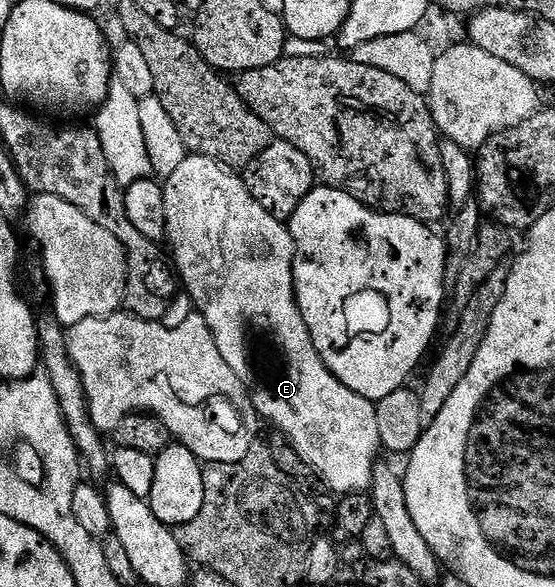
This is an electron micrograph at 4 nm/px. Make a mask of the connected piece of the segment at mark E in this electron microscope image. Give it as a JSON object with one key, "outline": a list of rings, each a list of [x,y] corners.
{"outline":[[[186,156],[185,161],[179,163],[175,175],[171,175],[164,182],[163,188],[165,190],[165,210],[167,211],[165,235],[167,245],[173,248],[173,257],[177,260],[175,269],[179,274],[180,284],[193,301],[196,312],[200,313],[202,319],[207,323],[207,327],[211,327],[211,335],[219,347],[219,355],[223,355],[227,367],[231,367],[231,371],[235,371],[235,375],[239,375],[239,379],[245,384],[245,389],[253,401],[258,418],[265,420],[266,417],[274,425],[272,427],[274,430],[284,433],[285,438],[293,444],[295,451],[301,456],[301,460],[307,462],[325,480],[325,486],[334,494],[366,492],[373,483],[373,468],[379,463],[377,453],[382,452],[377,407],[374,402],[363,399],[363,395],[355,395],[355,391],[351,391],[343,383],[339,383],[339,379],[335,379],[335,375],[323,363],[319,351],[315,351],[311,331],[307,331],[307,323],[303,323],[303,315],[297,306],[297,291],[293,287],[295,250],[286,222],[275,219],[275,215],[271,215],[271,211],[263,211],[263,207],[259,207],[259,203],[255,203],[251,191],[247,191],[244,180],[234,170],[220,165],[218,161],[213,161],[210,157]]]}

